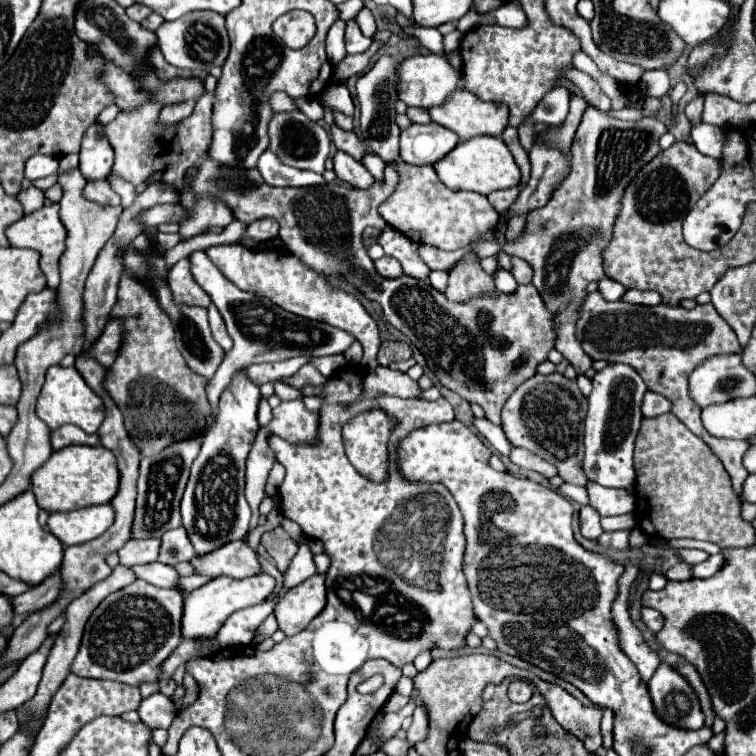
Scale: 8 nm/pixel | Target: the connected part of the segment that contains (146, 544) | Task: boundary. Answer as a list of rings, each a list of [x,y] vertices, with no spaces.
[[[151,537],[151,539],[129,539],[123,549],[119,549],[119,559],[121,565],[131,567],[137,563],[151,563],[157,561],[161,549],[161,539]]]

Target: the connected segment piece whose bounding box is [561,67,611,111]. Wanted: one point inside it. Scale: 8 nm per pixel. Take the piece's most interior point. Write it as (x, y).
(589, 88)

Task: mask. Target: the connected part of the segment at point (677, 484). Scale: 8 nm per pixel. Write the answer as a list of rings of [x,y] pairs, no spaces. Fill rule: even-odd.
[[[673,413],[641,421],[635,439],[635,473],[635,517],[645,535],[711,541],[721,549],[755,543],[755,529],[741,517],[741,499],[733,491],[729,473]]]

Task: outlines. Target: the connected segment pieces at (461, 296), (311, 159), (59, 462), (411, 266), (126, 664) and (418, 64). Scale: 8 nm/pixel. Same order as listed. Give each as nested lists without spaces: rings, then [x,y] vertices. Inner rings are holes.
[[[465,255],[449,273],[445,295],[451,303],[467,303],[475,297],[495,297],[497,287],[493,277],[479,267],[479,259],[475,255]]]
[[[299,111],[277,113],[269,121],[267,135],[269,135],[269,151],[273,151],[285,165],[323,173],[325,159],[329,157],[329,145],[331,143],[327,143],[327,131],[321,125],[317,125],[315,121],[309,121]]]
[[[63,447],[53,451],[43,467],[39,467],[31,477],[31,489],[37,497],[37,505],[49,513],[53,511],[73,511],[89,505],[109,503],[119,485],[119,471],[115,455],[97,447]]]
[[[387,227],[379,235],[379,245],[383,247],[385,255],[391,255],[391,257],[395,257],[401,263],[405,275],[415,277],[419,281],[425,281],[429,277],[431,269],[421,261],[419,253],[417,253],[419,243],[411,241],[407,235],[399,233],[397,229]]]
[[[133,581],[103,599],[85,625],[81,649],[73,661],[73,673],[91,679],[113,679],[129,685],[157,681],[159,665],[179,645],[179,617],[183,595],[175,589],[161,589],[147,581]]]
[[[411,55],[405,57],[399,65],[397,65],[397,75],[399,75],[399,83],[397,83],[397,95],[399,99],[409,105],[409,107],[431,107],[431,105],[441,105],[447,95],[457,89],[459,83],[459,71],[453,69],[441,55]]]

